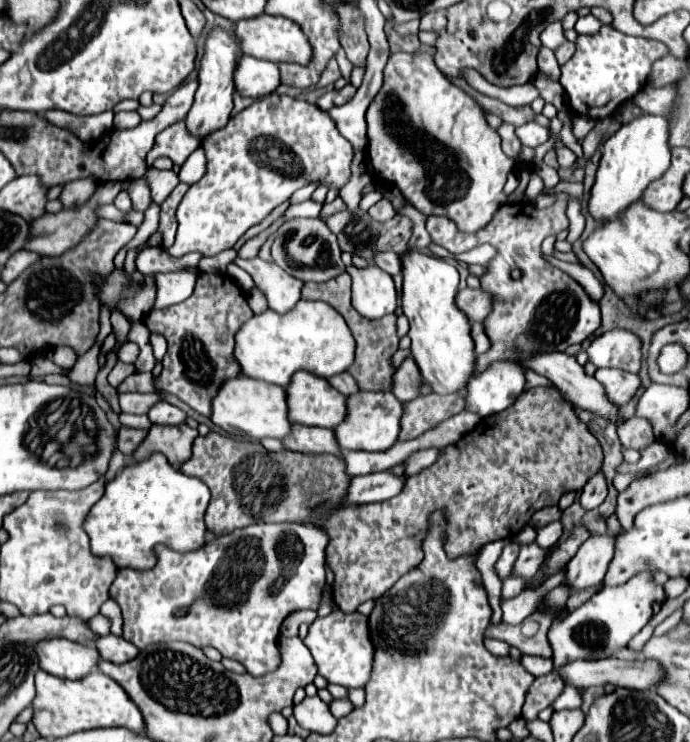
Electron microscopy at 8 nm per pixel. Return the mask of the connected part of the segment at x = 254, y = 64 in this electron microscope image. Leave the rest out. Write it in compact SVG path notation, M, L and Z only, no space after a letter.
M241 56L235 70L235 86L241 96L261 98L273 94L281 84L281 72L275 62Z

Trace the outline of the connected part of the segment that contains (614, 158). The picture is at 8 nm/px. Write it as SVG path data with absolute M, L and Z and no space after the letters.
M641 112L631 122L623 124L605 144L603 156L599 162L597 178L591 188L589 212L597 220L613 220L617 218L629 204L639 200L641 192L649 182L657 180L671 164L671 148L669 148L669 120L663 116Z

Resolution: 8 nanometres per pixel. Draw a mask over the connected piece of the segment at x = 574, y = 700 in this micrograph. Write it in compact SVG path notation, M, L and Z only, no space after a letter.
M565 686L563 692L551 702L553 710L565 710L565 708L579 708L581 706L581 694L573 686Z

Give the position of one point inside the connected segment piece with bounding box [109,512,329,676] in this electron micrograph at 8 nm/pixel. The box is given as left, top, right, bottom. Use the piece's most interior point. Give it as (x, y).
(278, 567)

